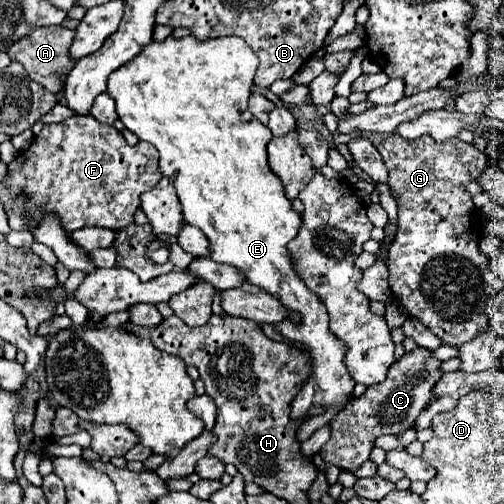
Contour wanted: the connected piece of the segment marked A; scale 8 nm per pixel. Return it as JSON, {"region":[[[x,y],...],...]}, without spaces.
{"region":[[[46,26],[34,30],[30,36],[20,38],[8,48],[8,56],[16,62],[20,62],[32,80],[42,84],[46,90],[53,94],[62,91],[64,84],[74,68],[75,62],[69,58],[69,49],[75,36],[74,30],[62,28],[62,26]]]}

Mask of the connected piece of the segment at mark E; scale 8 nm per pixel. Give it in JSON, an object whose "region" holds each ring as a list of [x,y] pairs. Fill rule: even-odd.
{"region":[[[168,36],[164,42],[152,42],[148,44],[132,62],[120,66],[110,78],[108,78],[108,94],[116,100],[116,112],[120,116],[120,120],[124,122],[124,126],[128,130],[132,130],[140,140],[144,142],[150,142],[152,146],[158,148],[160,152],[160,170],[164,176],[174,176],[174,186],[176,186],[176,192],[178,192],[178,198],[180,198],[180,204],[182,204],[182,212],[184,212],[184,220],[190,222],[192,226],[200,228],[208,242],[210,242],[210,258],[218,264],[230,264],[238,270],[242,270],[242,276],[250,282],[250,284],[256,284],[260,286],[262,290],[266,290],[268,294],[276,294],[278,300],[282,302],[282,306],[286,306],[286,310],[294,312],[300,316],[300,322],[290,322],[290,318],[286,318],[286,322],[280,322],[280,324],[274,324],[276,330],[290,342],[300,342],[300,344],[306,344],[306,354],[310,356],[310,362],[312,362],[312,372],[308,376],[308,380],[302,384],[300,392],[296,394],[294,402],[292,402],[292,420],[306,420],[310,416],[310,410],[314,406],[324,406],[326,410],[332,408],[332,406],[342,406],[346,404],[350,398],[352,398],[352,392],[354,392],[354,380],[350,378],[348,370],[346,370],[346,364],[344,364],[344,352],[346,352],[346,346],[342,340],[338,340],[330,328],[328,328],[328,314],[326,314],[326,306],[320,302],[320,298],[310,292],[310,288],[306,286],[306,282],[302,282],[302,278],[298,276],[298,272],[294,270],[294,260],[292,260],[292,254],[290,250],[286,248],[290,240],[296,238],[300,226],[302,226],[302,216],[298,212],[294,212],[290,200],[286,198],[286,192],[284,192],[284,186],[282,186],[282,180],[276,178],[276,174],[270,170],[268,166],[268,154],[266,154],[266,144],[272,136],[270,128],[264,126],[262,122],[258,122],[250,110],[248,110],[248,96],[252,92],[252,78],[256,74],[256,68],[258,68],[258,56],[254,54],[254,50],[250,50],[250,46],[238,38],[238,36],[226,36],[226,38],[214,38],[214,40],[206,40],[206,42],[200,42],[192,36],[186,36],[186,38],[180,38],[176,40],[174,36]]]}

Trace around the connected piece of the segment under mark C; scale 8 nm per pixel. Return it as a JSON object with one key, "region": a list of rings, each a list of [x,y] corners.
{"region":[[[414,348],[406,352],[398,362],[388,370],[384,382],[368,386],[360,398],[352,398],[332,420],[330,420],[330,440],[322,446],[320,456],[324,462],[336,464],[342,470],[358,470],[370,456],[374,440],[382,434],[402,434],[414,428],[414,420],[434,398],[434,386],[442,378],[440,370],[442,360],[432,356],[428,348]]]}

